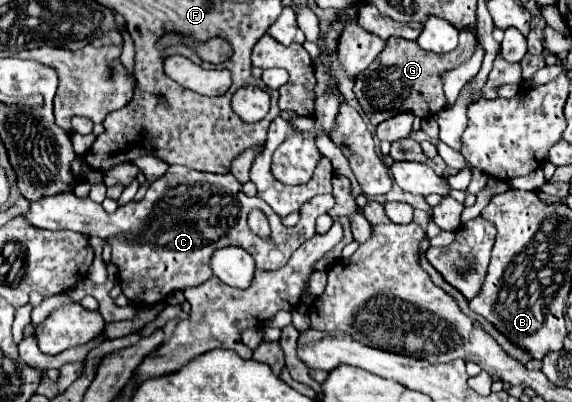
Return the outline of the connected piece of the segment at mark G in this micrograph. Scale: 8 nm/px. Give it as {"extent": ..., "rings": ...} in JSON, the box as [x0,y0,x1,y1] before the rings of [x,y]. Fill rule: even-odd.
{"extent":[354,30,476,126],"rings":[[[460,30],[460,44],[456,50],[448,54],[426,52],[416,42],[404,38],[388,38],[386,48],[382,50],[382,54],[378,54],[380,60],[376,60],[354,80],[354,94],[364,114],[374,126],[402,112],[412,112],[418,118],[432,118],[446,106],[446,96],[442,92],[440,82],[442,70],[450,70],[464,64],[472,56],[474,48],[476,48],[476,36],[468,30]]]}

